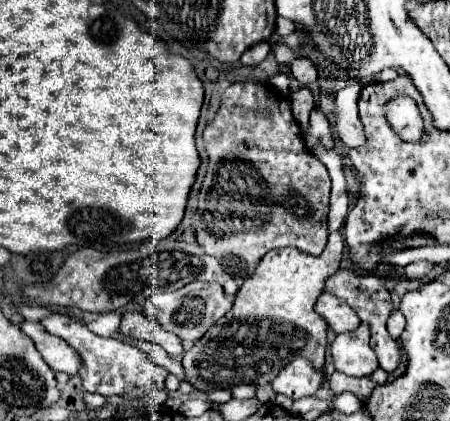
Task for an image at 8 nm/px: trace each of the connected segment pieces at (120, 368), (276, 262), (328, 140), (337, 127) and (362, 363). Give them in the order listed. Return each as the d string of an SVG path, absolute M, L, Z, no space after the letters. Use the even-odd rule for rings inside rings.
M52 313L46 319L42 319L40 323L48 333L62 337L68 345L72 345L80 353L82 367L84 367L84 371L80 371L80 377L82 377L82 387L86 391L108 397L108 395L120 395L128 387L142 387L146 391L164 389L164 379L168 377L168 371L162 365L156 365L154 361L150 361L150 357L142 349L138 349L130 343L122 343L112 337L108 337L108 339L98 337L86 325L78 323L76 319L72 319L68 315L62 315L62 313Z
M332 233L324 251L320 255L302 253L296 247L282 247L268 251L256 265L254 273L244 281L244 285L236 293L236 301L232 311L222 317L214 327L210 327L190 351L184 353L182 365L186 371L186 381L196 387L198 391L214 391L214 389L230 389L234 385L242 383L254 383L258 385L258 401L260 403L274 403L274 393L268 389L268 381L288 365L288 361L294 359L306 359L314 365L314 369L326 379L324 369L324 351L326 351L326 321L314 311L316 297L324 291L324 281L328 273L336 271L340 267L344 253L344 239L340 233Z
M314 109L310 113L310 125L304 133L306 145L314 147L314 145L322 145L322 147L334 147L334 139L332 139L332 131L330 131L330 121L328 115L322 113L320 109Z
M356 83L356 85L340 89L334 97L332 129L340 137L340 141L346 143L346 147L364 145L364 131L362 131L358 111L356 111L360 89L362 85Z
M360 325L350 333L340 333L330 343L330 353L334 361L334 369L354 377L366 377L376 371L378 361L376 353L368 343L368 325Z

